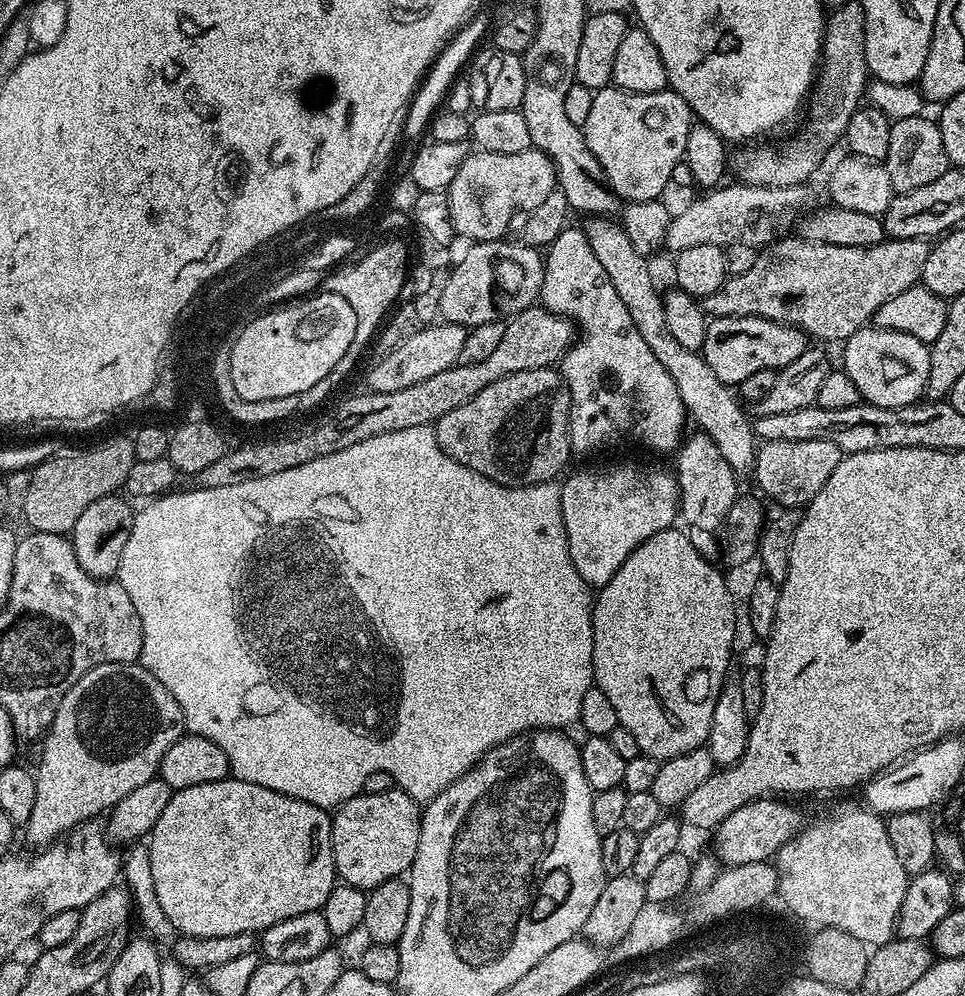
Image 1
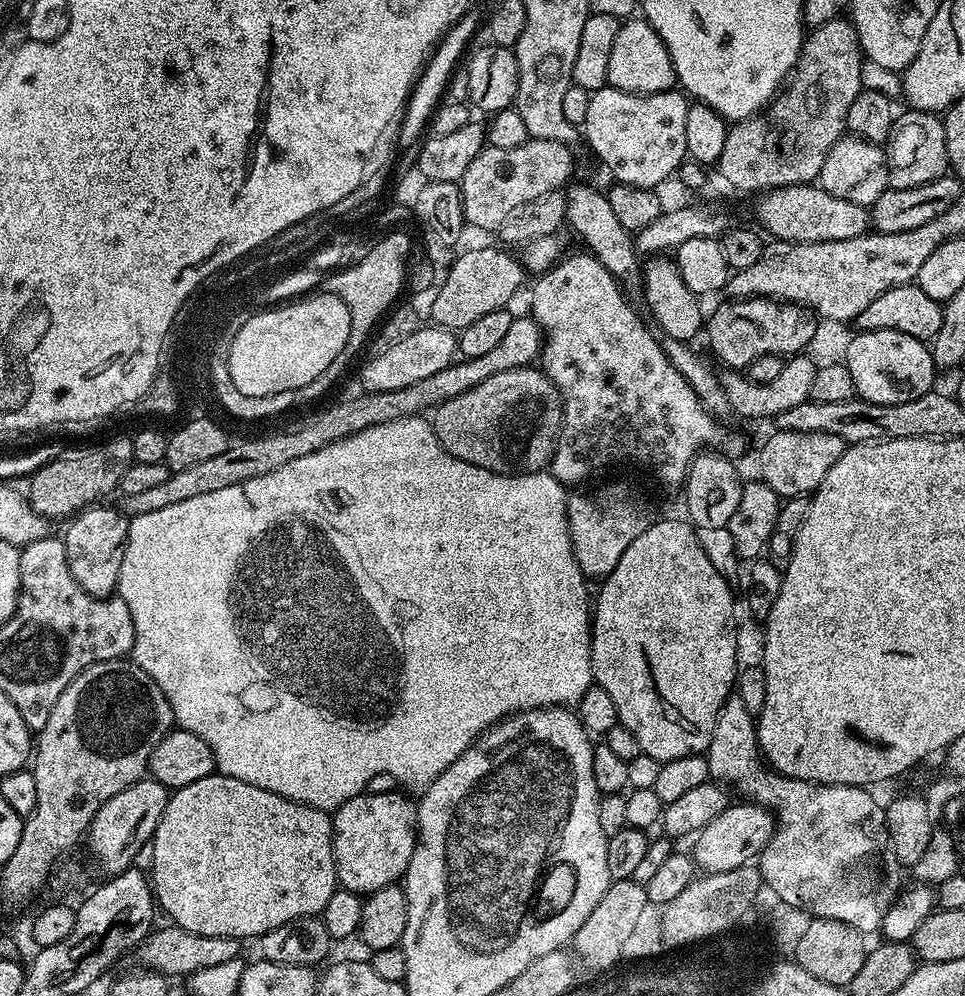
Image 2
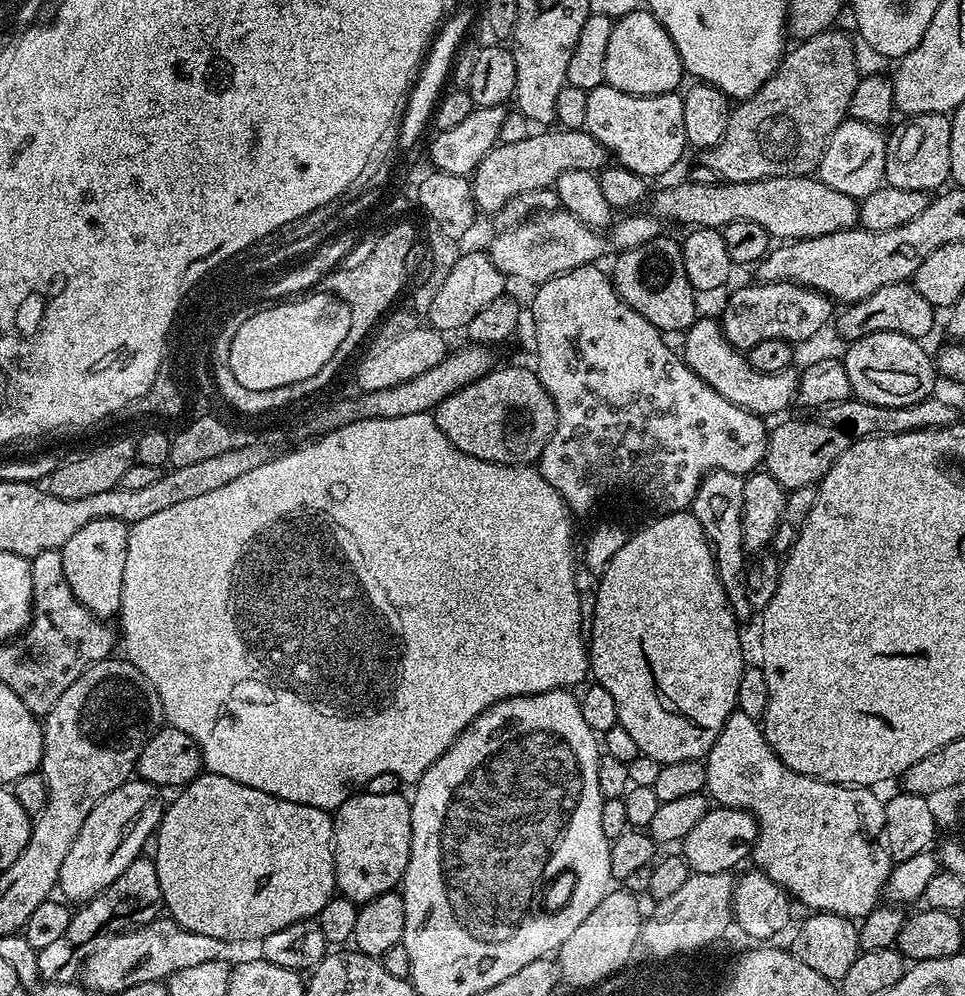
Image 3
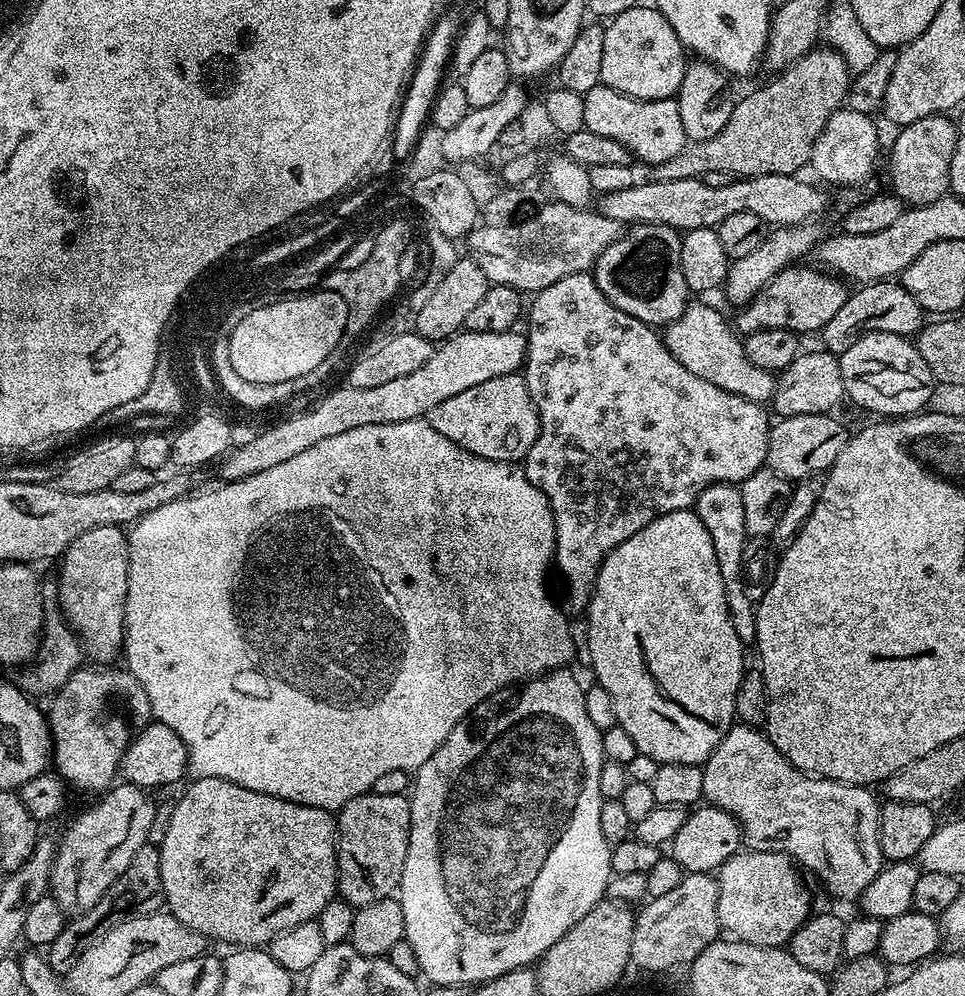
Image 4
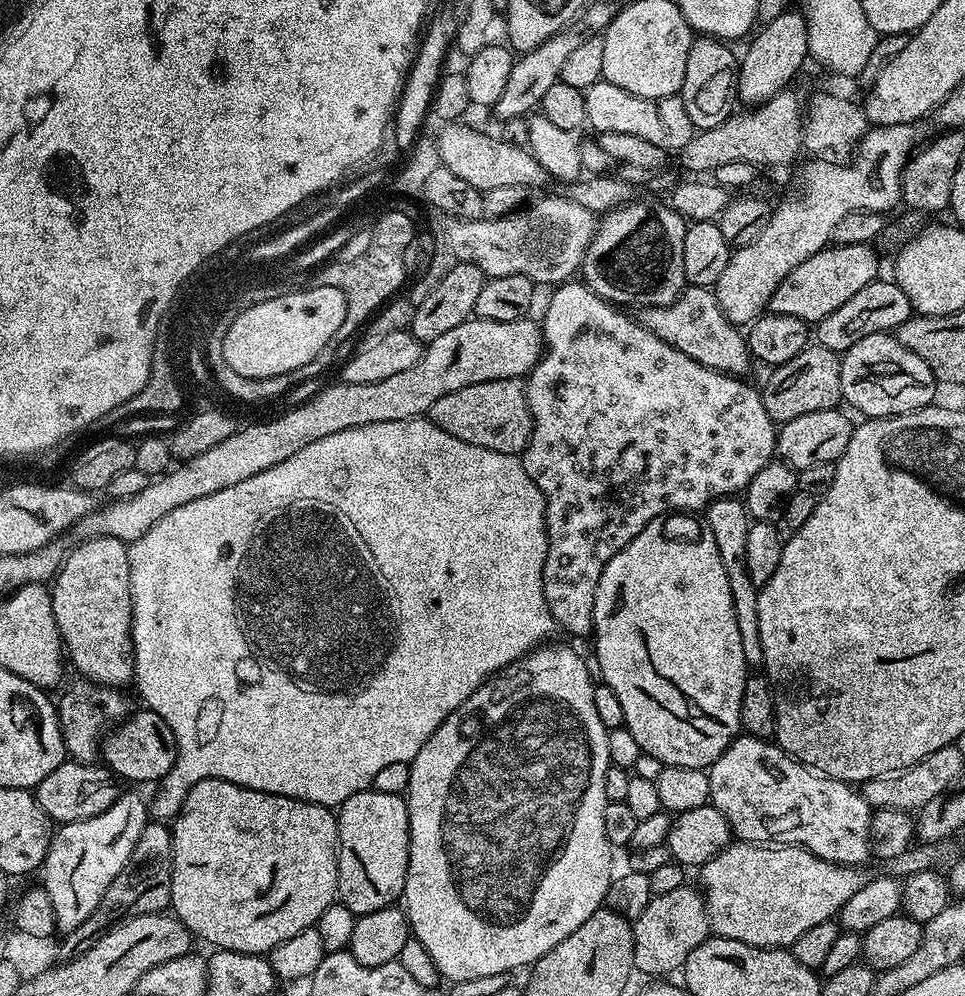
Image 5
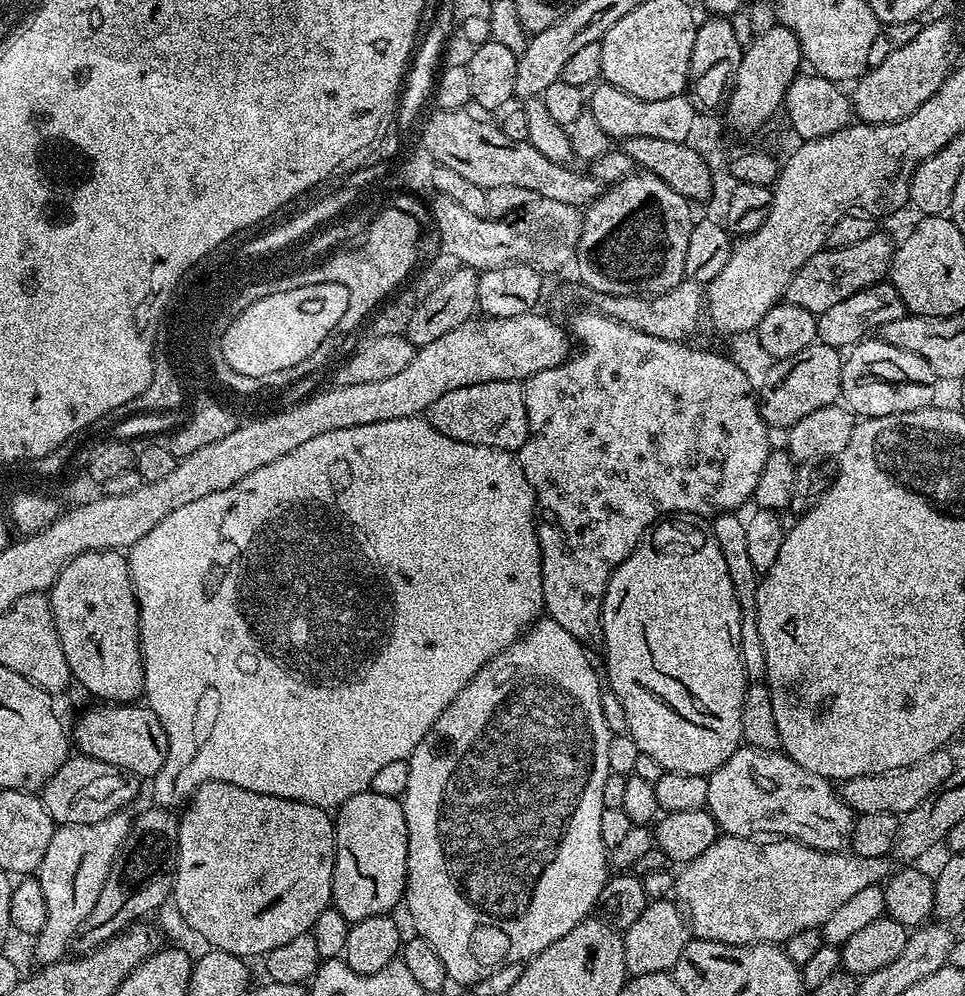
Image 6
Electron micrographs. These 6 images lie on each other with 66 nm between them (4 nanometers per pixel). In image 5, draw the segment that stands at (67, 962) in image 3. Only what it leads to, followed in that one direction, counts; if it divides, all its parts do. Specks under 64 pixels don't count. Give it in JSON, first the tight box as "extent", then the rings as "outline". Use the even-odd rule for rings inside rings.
{"extent":[59,822,172,958],"outline":[[[149,822],[141,832],[137,845],[121,872],[106,890],[100,905],[76,930],[72,930],[59,941],[60,955],[71,958],[86,954],[98,938],[102,938],[116,925],[131,916],[151,912],[163,913],[172,903],[172,833],[169,825]]]}

